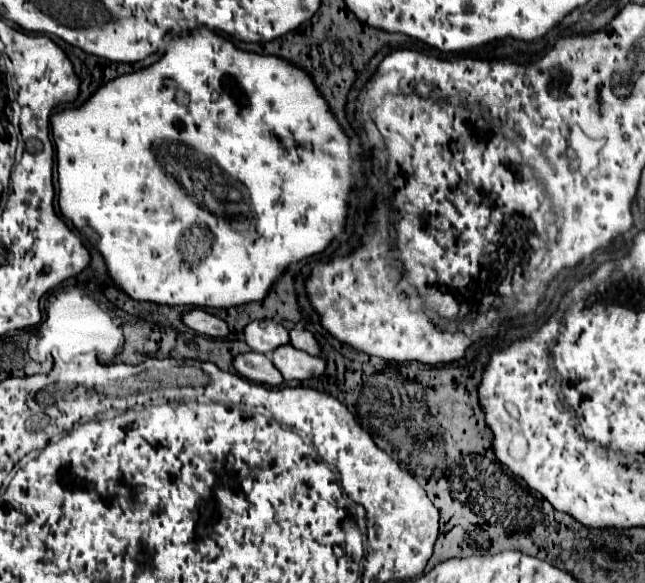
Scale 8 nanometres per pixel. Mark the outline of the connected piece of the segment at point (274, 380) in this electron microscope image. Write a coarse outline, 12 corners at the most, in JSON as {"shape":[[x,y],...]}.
{"shape":[[258,352],[236,356],[240,376],[260,384],[284,382],[268,356]]}

